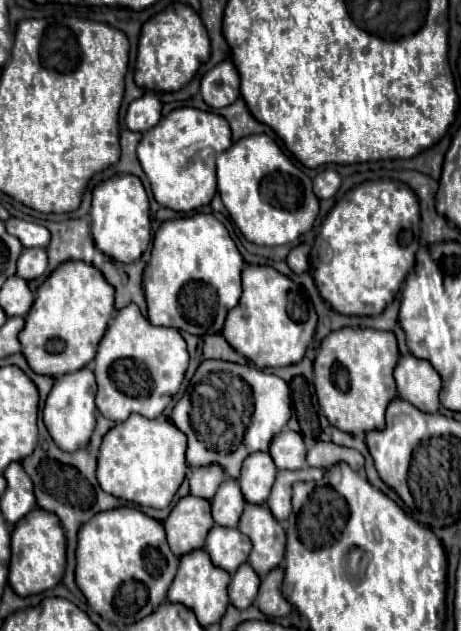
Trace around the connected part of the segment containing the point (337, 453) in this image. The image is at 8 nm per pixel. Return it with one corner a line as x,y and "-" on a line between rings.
316,442
306,456
310,466
316,468
330,468
338,462
348,462
352,470
360,470
364,466
364,456
358,450
338,446
334,442

